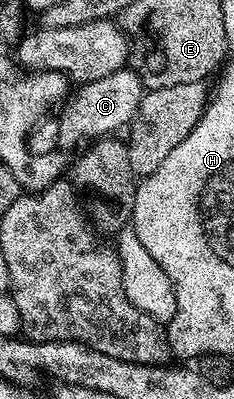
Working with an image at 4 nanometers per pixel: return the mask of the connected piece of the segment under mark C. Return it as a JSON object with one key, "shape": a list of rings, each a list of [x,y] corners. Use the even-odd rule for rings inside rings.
{"shape":[[[135,69],[115,71],[111,75],[101,77],[101,81],[82,84],[76,91],[79,92],[76,95],[74,92],[58,112],[60,148],[75,147],[82,139],[94,141],[112,133],[119,133],[119,130],[122,132],[138,113],[145,94],[143,77]]]}

